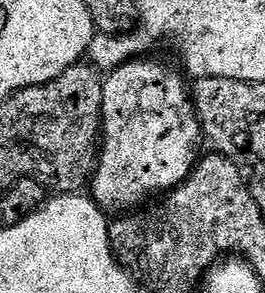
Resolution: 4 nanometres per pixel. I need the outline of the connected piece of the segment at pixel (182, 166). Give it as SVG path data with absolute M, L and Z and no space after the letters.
M149 60L124 62L119 68L108 71L101 83L100 133L103 137L99 142L99 157L91 175L91 197L105 212L129 212L148 203L152 194L161 196L174 190L193 173L193 168L199 161L197 141L200 143L203 135L186 79L161 62L145 61Z

